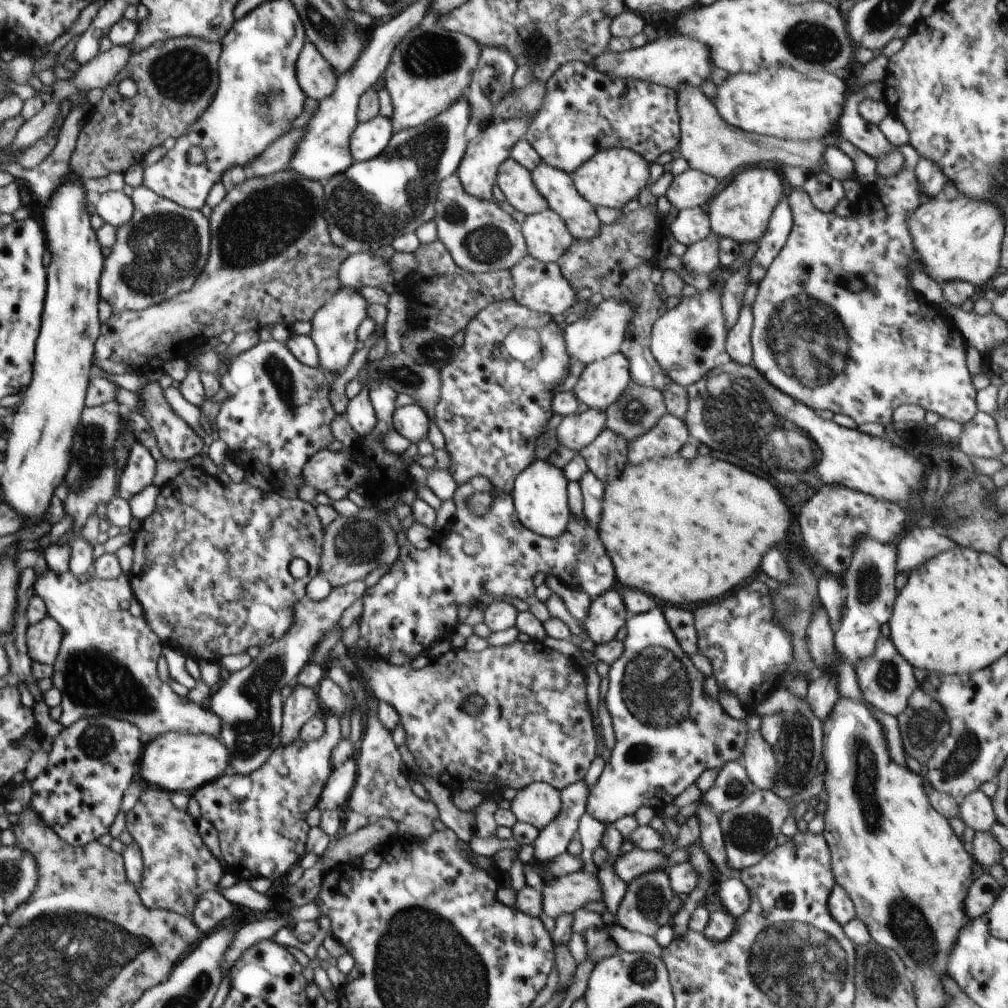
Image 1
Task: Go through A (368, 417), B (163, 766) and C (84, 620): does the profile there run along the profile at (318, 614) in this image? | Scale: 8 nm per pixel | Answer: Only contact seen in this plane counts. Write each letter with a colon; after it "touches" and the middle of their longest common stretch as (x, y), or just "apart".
A: apart
B: touches (228, 754)
C: touches (220, 720)

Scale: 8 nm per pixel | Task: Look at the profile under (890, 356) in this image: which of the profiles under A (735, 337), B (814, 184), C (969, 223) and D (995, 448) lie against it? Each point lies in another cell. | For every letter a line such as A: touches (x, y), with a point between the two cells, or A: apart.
A: touches (750, 335)
B: touches (813, 204)
C: touches (909, 232)
D: touches (971, 417)

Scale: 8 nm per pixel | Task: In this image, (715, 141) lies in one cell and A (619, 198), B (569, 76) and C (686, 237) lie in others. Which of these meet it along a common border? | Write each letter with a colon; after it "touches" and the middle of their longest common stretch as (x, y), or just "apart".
A: apart
B: touches (679, 117)
C: apart

